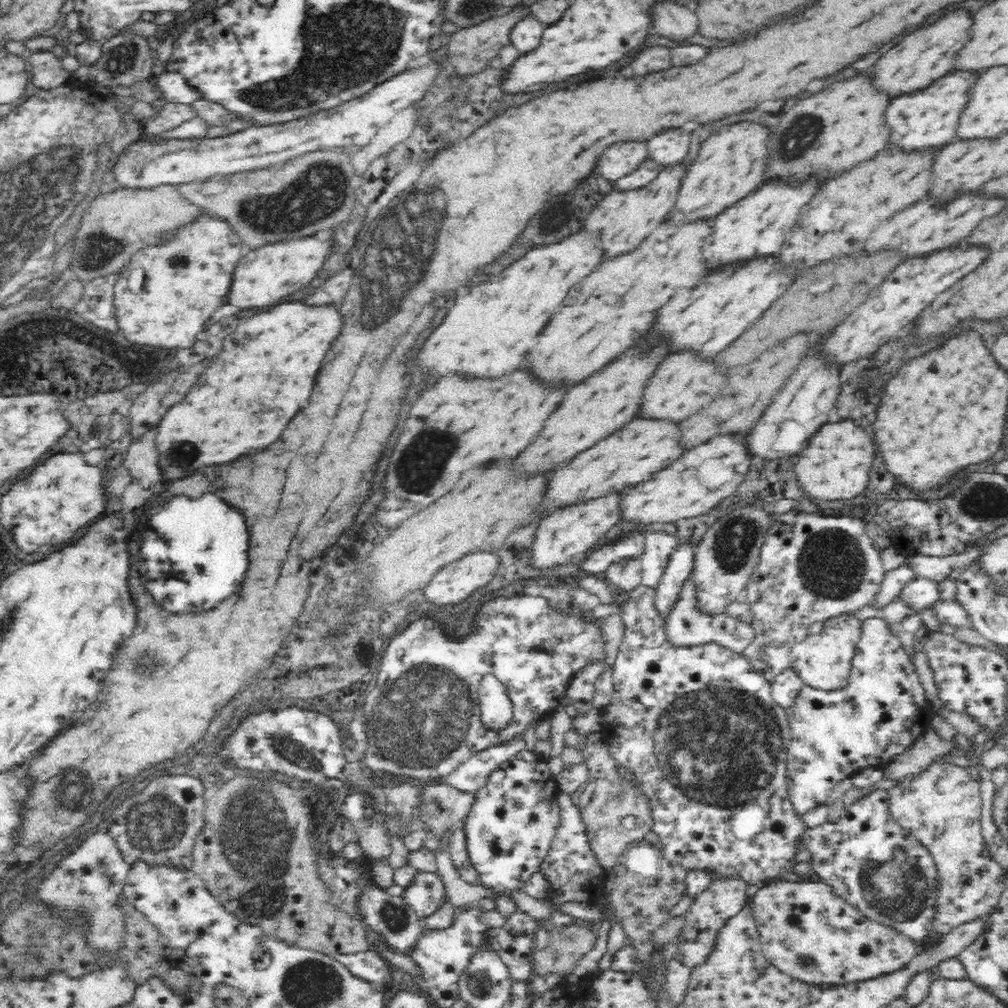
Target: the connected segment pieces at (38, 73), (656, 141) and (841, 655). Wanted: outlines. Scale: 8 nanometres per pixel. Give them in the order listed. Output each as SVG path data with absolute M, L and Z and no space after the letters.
M51 51L33 53L29 58L30 74L35 90L49 90L64 85L70 80L70 72L62 67L62 62Z
M676 128L676 130L664 130L662 134L648 140L648 154L656 164L662 166L674 166L680 164L690 146L690 134Z
M846 613L831 617L824 624L822 632L809 635L802 642L792 646L790 668L802 679L803 684L808 684L814 688L832 690L832 688L842 686L846 681L846 674L848 674L852 648L859 640L860 626L860 621L847 616Z

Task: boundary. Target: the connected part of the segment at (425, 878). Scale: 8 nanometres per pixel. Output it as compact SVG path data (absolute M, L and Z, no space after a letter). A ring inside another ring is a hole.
M420 871L414 882L405 887L404 897L418 916L427 917L446 902L447 893L438 872Z

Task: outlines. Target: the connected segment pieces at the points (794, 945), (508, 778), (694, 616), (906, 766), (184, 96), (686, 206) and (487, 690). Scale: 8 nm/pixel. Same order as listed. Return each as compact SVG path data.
M810 877L800 882L792 878L764 881L754 894L748 895L747 906L761 938L763 956L780 972L810 985L825 987L875 979L906 968L922 950L919 943L891 924L868 918L836 894L830 885Z
M524 749L514 758L507 760L498 770L492 772L486 784L475 791L475 803L466 816L464 831L472 863L481 874L483 884L489 884L492 888L500 890L497 908L508 915L517 906L507 894L515 887L521 888L523 883L538 871L559 826L560 809L556 804L556 793L549 796L542 793L542 787L551 779L552 774L546 759Z
M691 580L684 586L682 596L680 596L680 602L671 610L669 616L669 623L665 628L665 634L668 643L676 648L699 647L703 644L714 643L728 647L734 652L742 653L742 650L744 650L748 644L752 643L752 640L755 638L750 624L732 619L731 616L728 616L725 612L714 615L712 618L700 613L700 611L696 609L695 589L693 588Z
M929 726L908 749L897 754L892 762L882 768L882 778L902 781L910 775L922 772L936 756L950 752L952 748L953 741L940 738Z
M175 68L166 69L156 81L159 84L158 91L164 94L167 101L193 104L196 100L204 98L203 92Z
M750 122L734 124L722 128L718 134L710 136L698 152L694 164L682 178L676 204L666 214L668 222L690 224L698 220L670 220L670 218L714 218L728 206L758 190L764 184L764 154L766 154L766 128Z
M486 674L478 682L480 721L490 734L497 735L513 720L514 704L508 687L495 675Z

